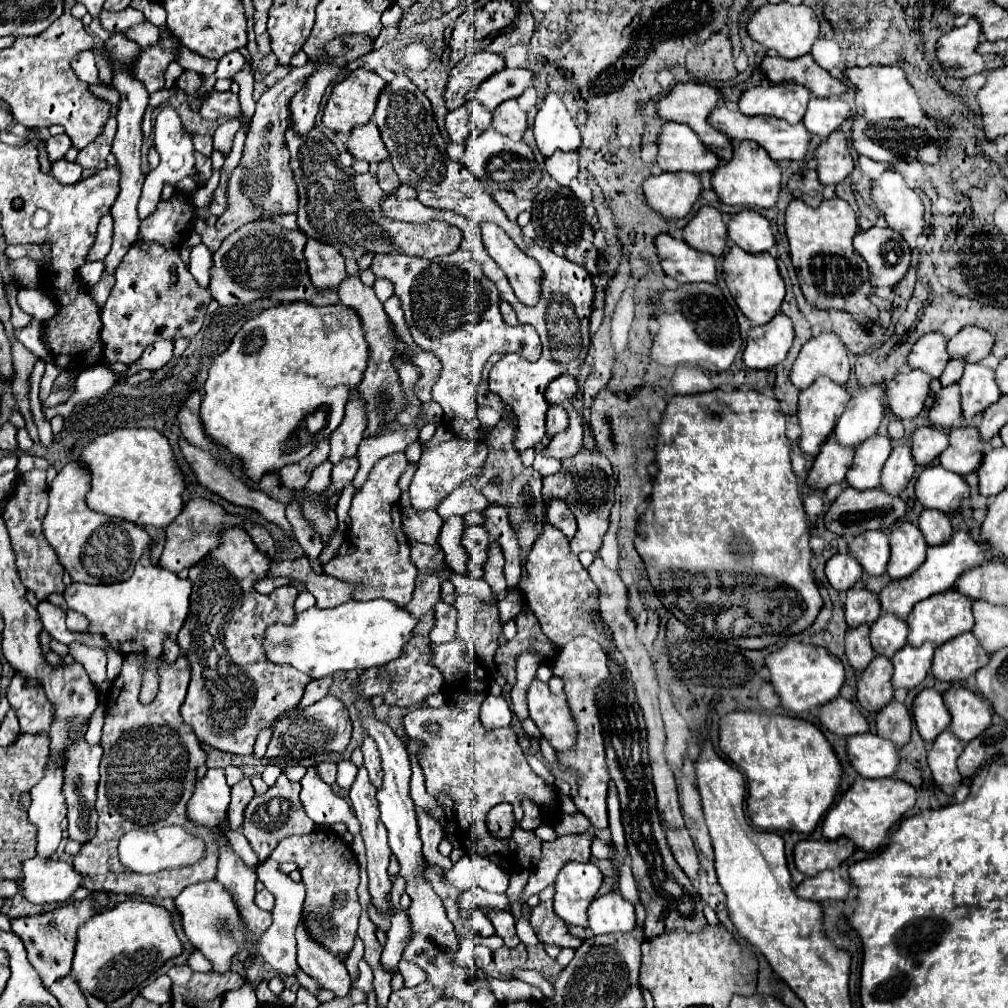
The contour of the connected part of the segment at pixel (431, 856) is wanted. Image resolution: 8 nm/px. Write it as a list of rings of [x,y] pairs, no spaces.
[[[417,809],[417,823],[419,823],[419,833],[421,833],[421,841],[423,841],[423,855],[427,859],[427,863],[431,867],[441,867],[441,875],[445,875],[447,871],[451,871],[453,863],[449,857],[443,857],[437,851],[437,845],[443,839],[443,829],[441,825],[423,809]]]

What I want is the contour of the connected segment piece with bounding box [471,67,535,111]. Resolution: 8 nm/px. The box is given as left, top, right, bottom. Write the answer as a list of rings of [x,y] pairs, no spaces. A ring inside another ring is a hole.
[[[503,69],[491,79],[483,81],[481,87],[475,87],[471,91],[471,99],[483,103],[489,111],[499,107],[507,99],[517,99],[525,89],[533,87],[535,73],[527,69]]]

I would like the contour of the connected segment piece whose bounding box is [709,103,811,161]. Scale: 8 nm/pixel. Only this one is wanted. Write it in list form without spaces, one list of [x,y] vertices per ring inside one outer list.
[[[729,103],[719,105],[709,115],[709,123],[717,131],[725,133],[731,141],[749,139],[749,141],[759,143],[771,155],[771,159],[775,159],[775,161],[783,161],[783,159],[785,161],[803,161],[807,151],[809,151],[809,143],[811,143],[811,133],[805,129],[803,123],[789,125],[787,121],[781,121],[777,117],[747,117],[735,105],[729,105]]]

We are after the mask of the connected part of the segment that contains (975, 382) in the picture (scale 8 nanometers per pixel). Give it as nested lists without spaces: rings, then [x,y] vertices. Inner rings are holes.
[[[967,363],[965,373],[959,381],[961,387],[961,403],[963,403],[963,417],[973,417],[979,411],[985,411],[993,405],[999,397],[999,385],[995,383],[993,369],[981,363]]]

